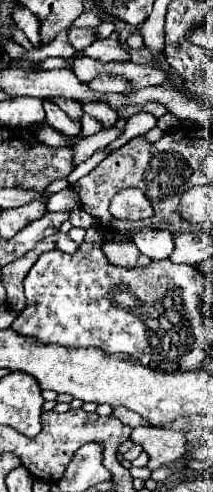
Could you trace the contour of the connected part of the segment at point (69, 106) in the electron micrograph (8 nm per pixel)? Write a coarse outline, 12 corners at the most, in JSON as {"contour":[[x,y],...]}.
{"contour":[[47,98],[57,104],[63,112],[77,118],[83,116],[81,108],[75,100],[61,98]]}

